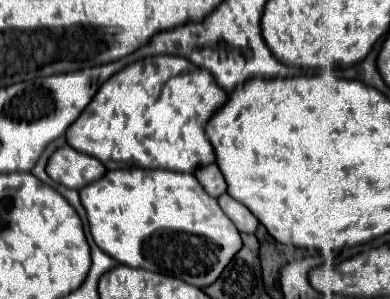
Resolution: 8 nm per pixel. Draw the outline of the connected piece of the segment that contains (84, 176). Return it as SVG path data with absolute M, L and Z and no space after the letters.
M63 145L49 157L47 175L69 189L81 189L97 181L97 177L103 177L105 167L91 155L83 155L73 147Z

